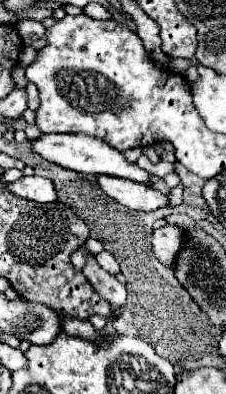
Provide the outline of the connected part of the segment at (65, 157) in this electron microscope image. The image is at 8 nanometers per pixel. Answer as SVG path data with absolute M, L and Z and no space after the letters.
M44 133L38 139L32 141L32 149L44 157L50 163L56 163L60 167L78 171L78 173L88 173L88 175L112 175L112 177L124 177L130 181L138 183L148 183L148 173L142 171L136 163L128 163L124 155L116 149L112 149L108 143L88 137L88 135L64 135L64 133Z

